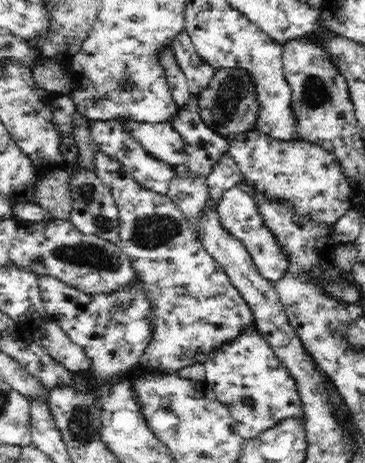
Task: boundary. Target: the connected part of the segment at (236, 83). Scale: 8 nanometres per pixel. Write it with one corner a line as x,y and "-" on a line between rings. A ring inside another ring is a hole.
215,69
208,88
198,93
200,114
212,130
228,135
239,134
255,128
258,118
258,103
252,81
240,69

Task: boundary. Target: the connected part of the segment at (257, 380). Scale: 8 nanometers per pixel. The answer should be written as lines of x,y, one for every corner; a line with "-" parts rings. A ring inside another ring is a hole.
260,333
241,334
232,344
224,345
214,353
203,366
207,371
206,384
216,398
226,405
235,429
242,438
258,438
290,419
300,421
305,428
307,418
302,395
298,392
298,379

